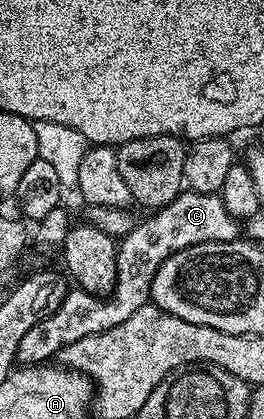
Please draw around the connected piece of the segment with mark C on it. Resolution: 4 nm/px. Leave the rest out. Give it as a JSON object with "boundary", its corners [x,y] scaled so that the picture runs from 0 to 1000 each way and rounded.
{"boundary":[[[693,453],[674,470],[614,496],[572,504],[568,516],[527,523],[523,537],[477,563],[443,575],[447,613],[439,616],[439,668],[432,695],[405,706],[356,706],[314,687],[280,683],[254,695],[242,721],[212,749],[136,768],[91,807],[76,807],[68,859],[98,874],[159,874],[201,862],[242,826],[303,816],[348,797],[424,788],[455,768],[500,759],[515,740],[572,723],[568,695],[576,663],[591,644],[652,606],[712,587],[758,587],[773,578],[879,578],[905,570],[905,525],[848,492],[837,465],[758,463]]]}

